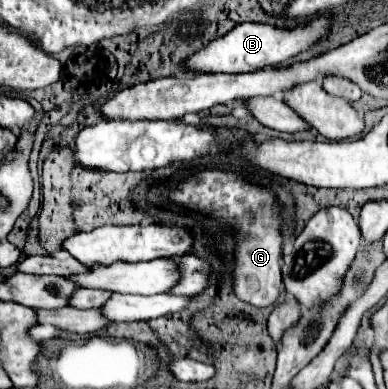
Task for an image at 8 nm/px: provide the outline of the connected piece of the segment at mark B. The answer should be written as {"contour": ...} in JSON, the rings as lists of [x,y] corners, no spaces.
{"contour":[[[315,20],[305,26],[297,26],[293,30],[281,30],[267,24],[237,24],[227,36],[221,36],[207,44],[203,50],[193,54],[187,60],[185,70],[187,72],[255,72],[263,66],[275,66],[281,64],[303,50],[311,48],[319,38],[323,38],[329,32],[327,20]]]}

